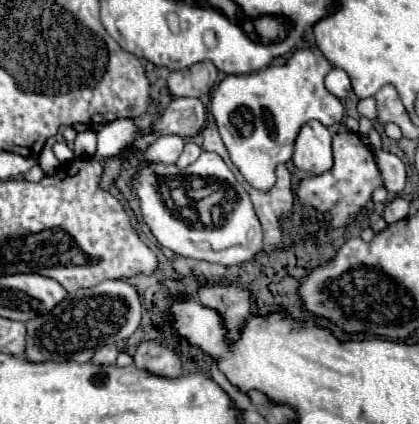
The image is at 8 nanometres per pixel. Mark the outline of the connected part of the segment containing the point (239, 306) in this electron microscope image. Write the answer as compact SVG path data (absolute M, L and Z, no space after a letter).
M208 282L198 288L198 300L204 306L218 310L224 318L224 326L230 330L230 338L236 338L242 324L250 316L252 292L238 284Z

